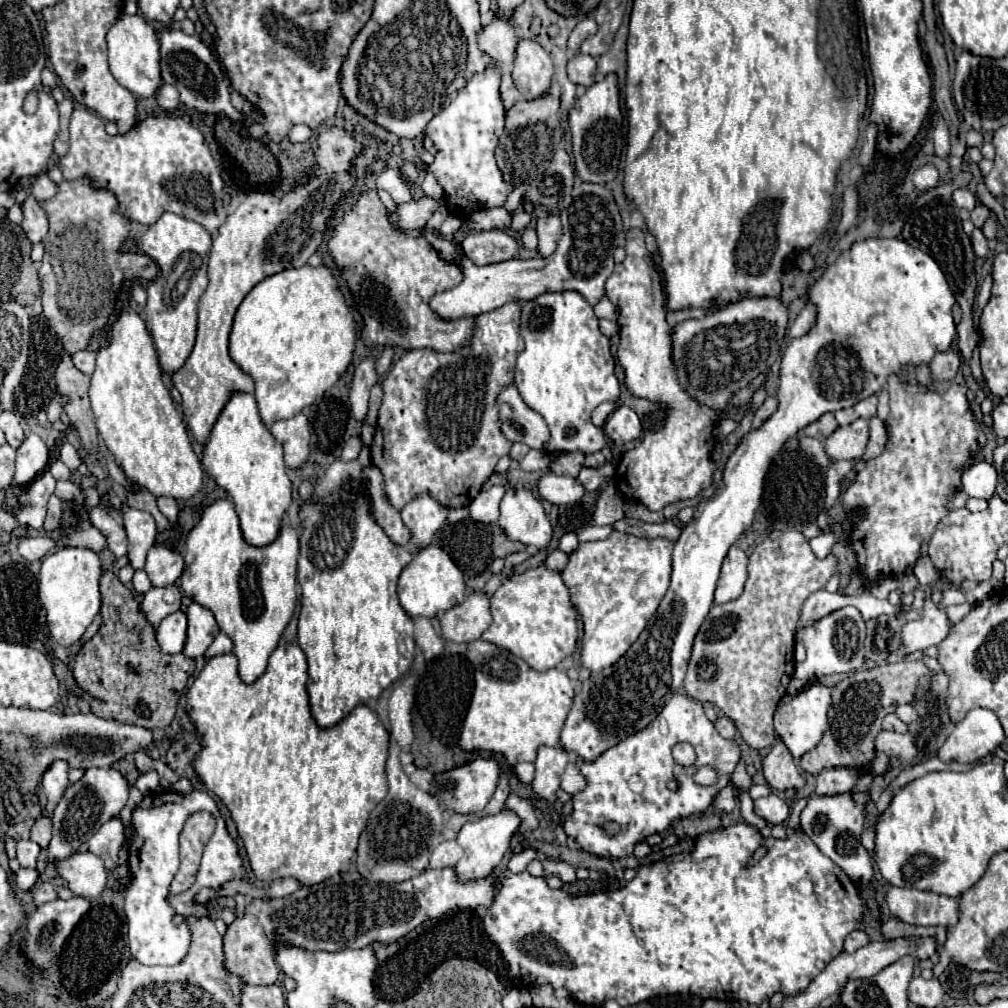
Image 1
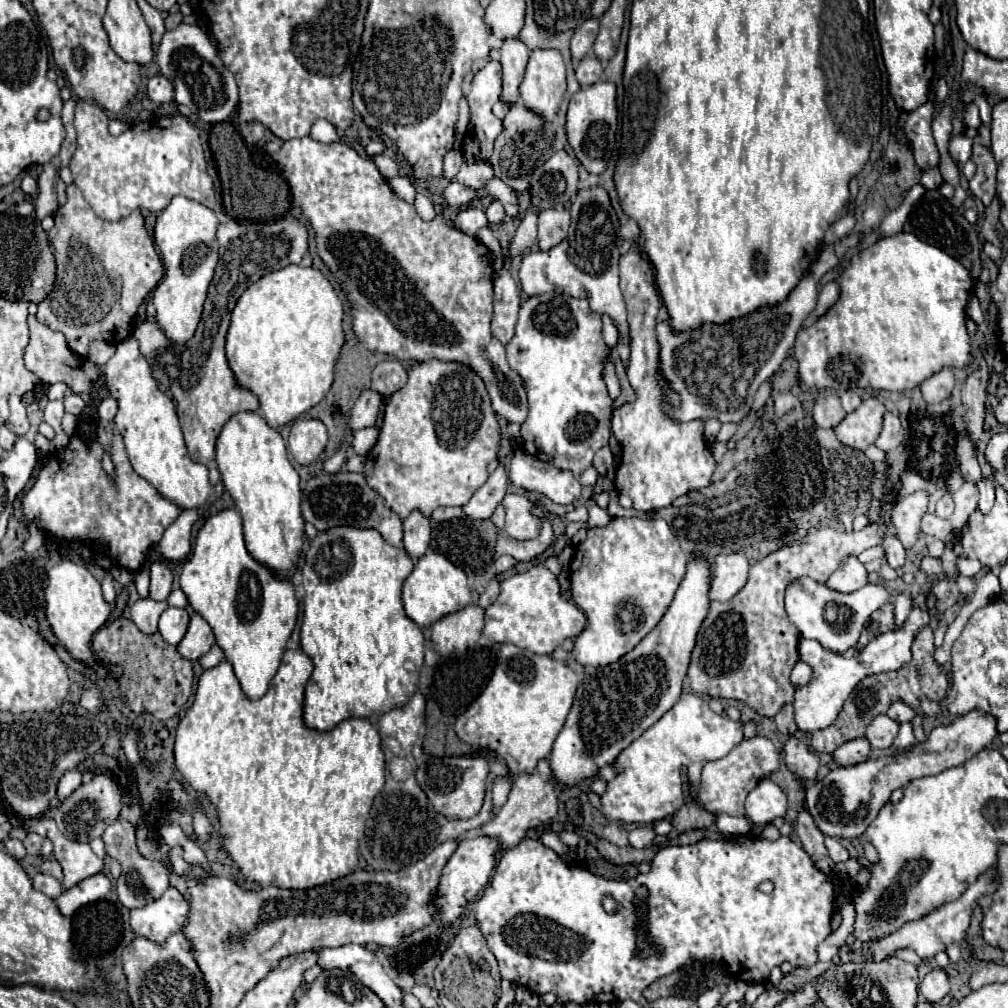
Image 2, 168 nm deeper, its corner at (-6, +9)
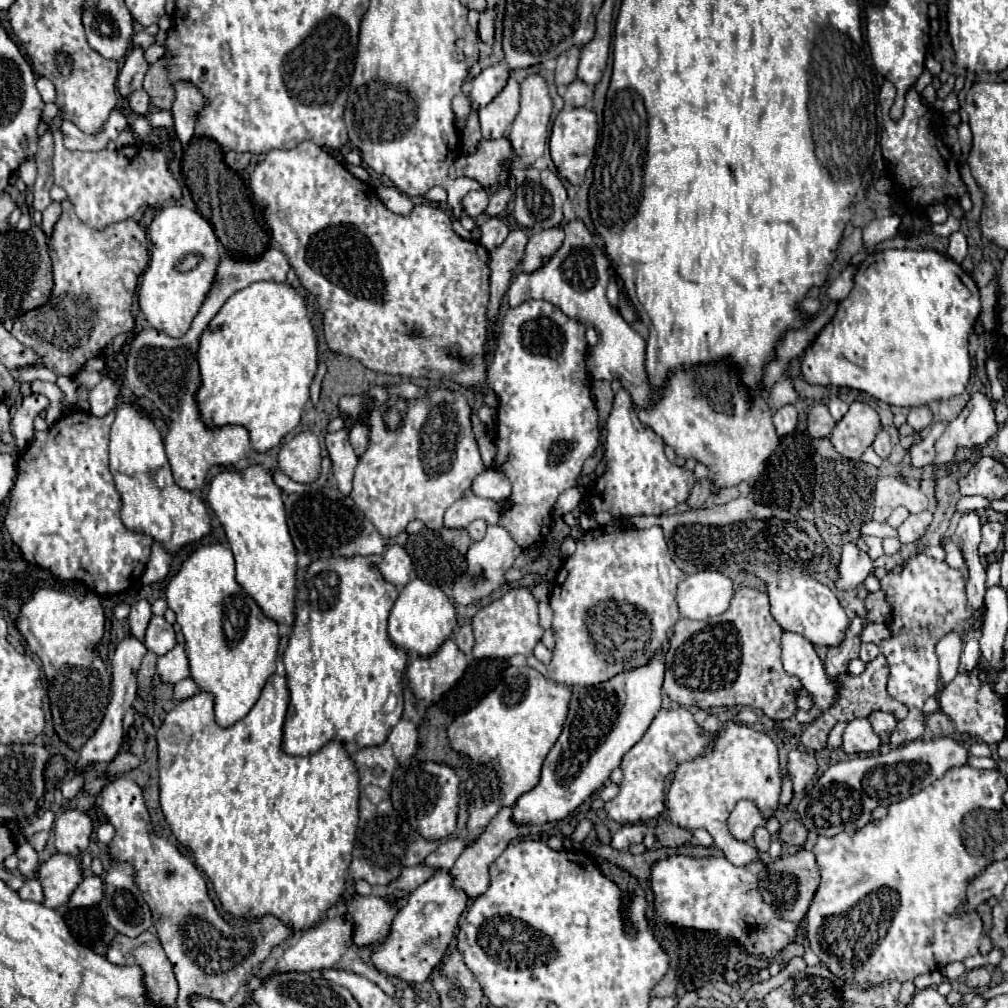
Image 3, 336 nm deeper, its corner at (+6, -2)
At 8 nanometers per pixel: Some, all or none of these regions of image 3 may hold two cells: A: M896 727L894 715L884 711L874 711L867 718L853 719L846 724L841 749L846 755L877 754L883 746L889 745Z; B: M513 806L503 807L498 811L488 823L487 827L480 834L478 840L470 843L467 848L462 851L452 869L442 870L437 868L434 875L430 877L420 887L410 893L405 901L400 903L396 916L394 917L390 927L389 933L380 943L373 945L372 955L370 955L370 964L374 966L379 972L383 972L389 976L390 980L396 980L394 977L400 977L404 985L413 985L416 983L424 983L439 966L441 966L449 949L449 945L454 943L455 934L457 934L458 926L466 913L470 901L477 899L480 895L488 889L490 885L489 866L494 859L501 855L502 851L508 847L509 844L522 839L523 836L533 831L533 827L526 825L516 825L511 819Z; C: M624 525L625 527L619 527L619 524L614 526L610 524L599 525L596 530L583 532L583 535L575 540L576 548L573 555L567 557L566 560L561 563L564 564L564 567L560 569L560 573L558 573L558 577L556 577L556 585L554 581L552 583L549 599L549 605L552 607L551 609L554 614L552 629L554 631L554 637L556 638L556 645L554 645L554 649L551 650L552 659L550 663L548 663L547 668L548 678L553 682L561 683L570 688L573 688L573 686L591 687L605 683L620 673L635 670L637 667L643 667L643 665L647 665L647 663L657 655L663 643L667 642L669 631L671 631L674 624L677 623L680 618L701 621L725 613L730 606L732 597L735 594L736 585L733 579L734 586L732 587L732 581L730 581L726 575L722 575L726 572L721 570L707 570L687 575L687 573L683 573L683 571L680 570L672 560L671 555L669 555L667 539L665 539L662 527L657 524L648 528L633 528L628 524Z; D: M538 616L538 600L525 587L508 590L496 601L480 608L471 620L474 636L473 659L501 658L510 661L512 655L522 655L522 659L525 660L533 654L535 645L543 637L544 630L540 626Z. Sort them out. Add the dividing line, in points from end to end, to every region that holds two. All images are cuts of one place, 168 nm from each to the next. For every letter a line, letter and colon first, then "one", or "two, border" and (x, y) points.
A: two, border (867, 718), (869, 725), (880, 739), (882, 746)
B: two, border (448, 870), (451, 882), (470, 900)
C: two, border (687, 575), (675, 589), (675, 602), (681, 617)
D: one

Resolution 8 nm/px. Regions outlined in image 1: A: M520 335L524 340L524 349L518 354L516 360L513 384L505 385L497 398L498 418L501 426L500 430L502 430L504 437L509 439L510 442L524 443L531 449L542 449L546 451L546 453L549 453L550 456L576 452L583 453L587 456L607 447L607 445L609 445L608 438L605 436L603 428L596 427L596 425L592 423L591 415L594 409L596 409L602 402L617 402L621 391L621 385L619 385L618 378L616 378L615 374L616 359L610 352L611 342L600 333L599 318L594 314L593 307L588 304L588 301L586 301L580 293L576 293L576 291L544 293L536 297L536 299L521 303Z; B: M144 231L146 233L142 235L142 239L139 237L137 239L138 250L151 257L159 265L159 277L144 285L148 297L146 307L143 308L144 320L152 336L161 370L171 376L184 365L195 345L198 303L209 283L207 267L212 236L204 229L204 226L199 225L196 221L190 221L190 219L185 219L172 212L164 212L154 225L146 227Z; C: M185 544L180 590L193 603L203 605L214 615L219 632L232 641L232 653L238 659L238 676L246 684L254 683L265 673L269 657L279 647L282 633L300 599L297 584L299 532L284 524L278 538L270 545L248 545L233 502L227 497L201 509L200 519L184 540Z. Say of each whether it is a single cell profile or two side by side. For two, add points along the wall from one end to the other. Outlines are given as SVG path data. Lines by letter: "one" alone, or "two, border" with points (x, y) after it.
A: two, border (513, 383), (521, 398), (541, 417), (547, 426), (549, 434), (543, 444), (544, 449)
B: one
C: one

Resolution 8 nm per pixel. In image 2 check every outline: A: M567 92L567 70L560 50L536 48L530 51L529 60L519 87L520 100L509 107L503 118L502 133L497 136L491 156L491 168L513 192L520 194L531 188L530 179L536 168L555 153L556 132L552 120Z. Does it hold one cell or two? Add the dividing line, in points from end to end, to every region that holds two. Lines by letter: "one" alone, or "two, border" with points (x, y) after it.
A: two, border (519, 100), (535, 111), (550, 121)

